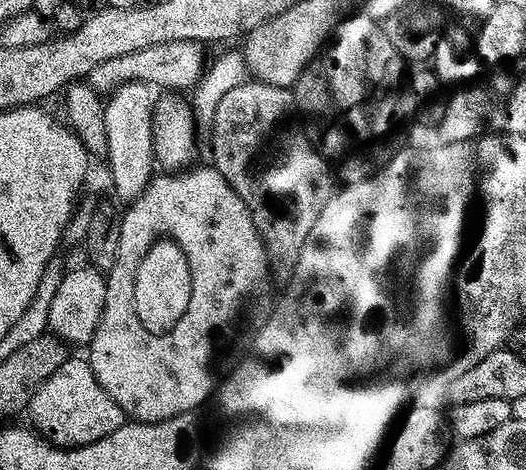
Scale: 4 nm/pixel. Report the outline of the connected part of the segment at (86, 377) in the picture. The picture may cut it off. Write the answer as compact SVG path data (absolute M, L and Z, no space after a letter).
M75 355L68 356L67 361L61 363L61 367L57 367L57 371L49 375L49 379L45 379L45 383L34 389L31 394L30 413L32 421L30 424L35 432L61 449L75 449L79 445L97 443L97 439L105 439L105 435L117 431L125 423L121 407L117 407L117 403L113 403L113 399L105 395L105 387L97 383L97 377L93 375L89 362L82 356L75 357Z

